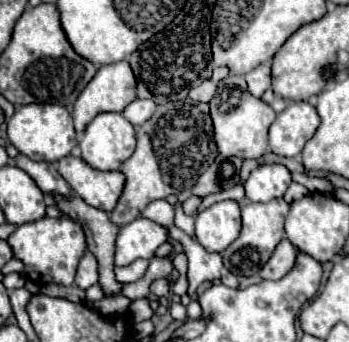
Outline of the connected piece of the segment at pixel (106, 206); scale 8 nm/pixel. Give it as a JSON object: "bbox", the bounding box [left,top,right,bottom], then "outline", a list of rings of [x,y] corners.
{"bbox":[56,156,124,212],"outline":[[[64,156],[58,160],[56,170],[62,174],[62,178],[68,182],[72,192],[80,196],[86,204],[100,208],[104,212],[112,212],[122,190],[124,190],[124,174],[114,172],[102,172],[88,166],[82,158],[76,156]]]}

